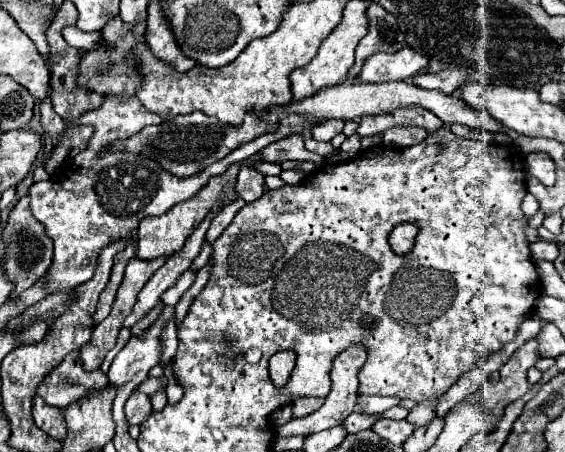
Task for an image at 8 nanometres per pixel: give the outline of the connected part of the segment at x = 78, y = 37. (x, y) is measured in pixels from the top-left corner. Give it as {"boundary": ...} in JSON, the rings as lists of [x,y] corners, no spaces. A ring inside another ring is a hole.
{"boundary":[[[68,26],[64,28],[64,38],[70,46],[74,48],[80,48],[80,50],[92,50],[92,48],[100,48],[104,46],[104,40],[102,40],[102,32],[80,32],[80,28],[76,26]]]}

